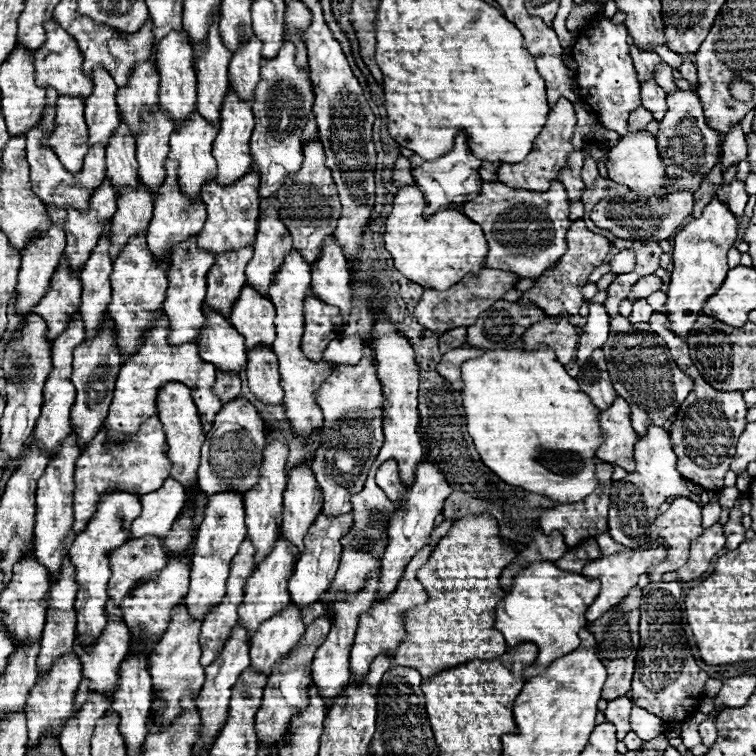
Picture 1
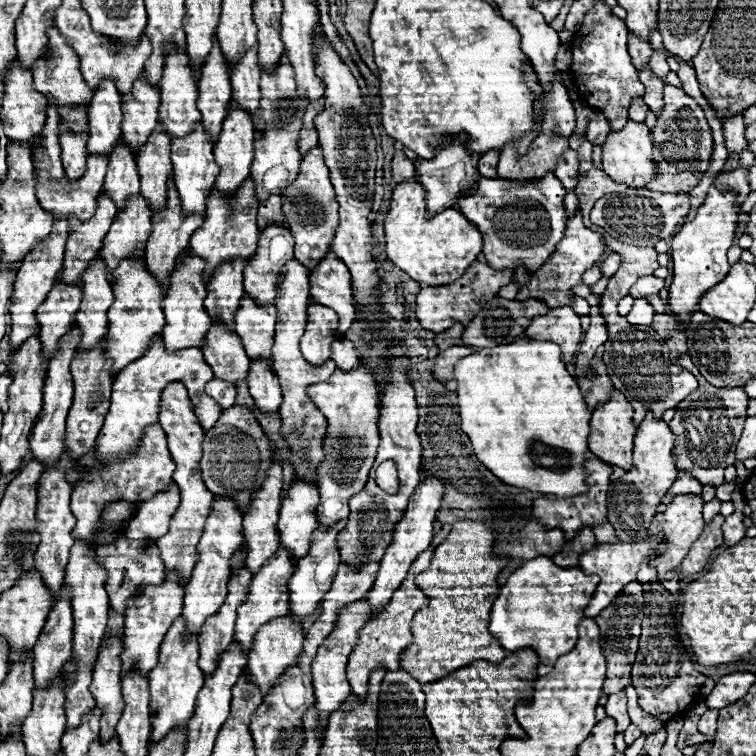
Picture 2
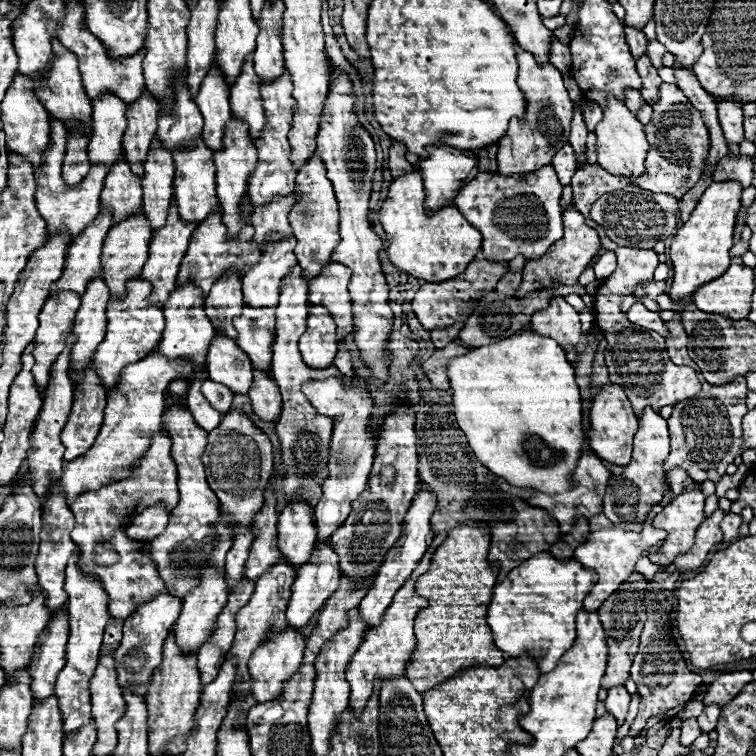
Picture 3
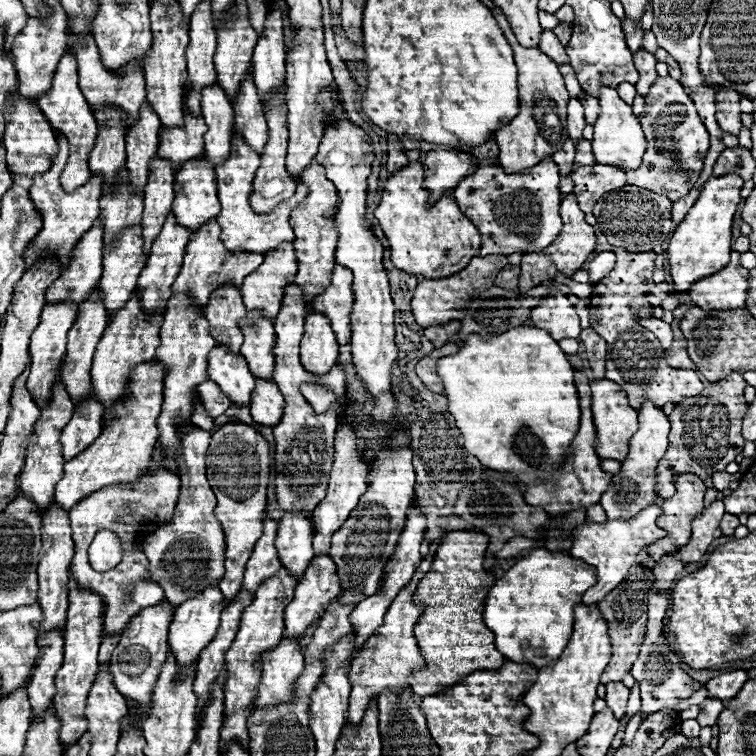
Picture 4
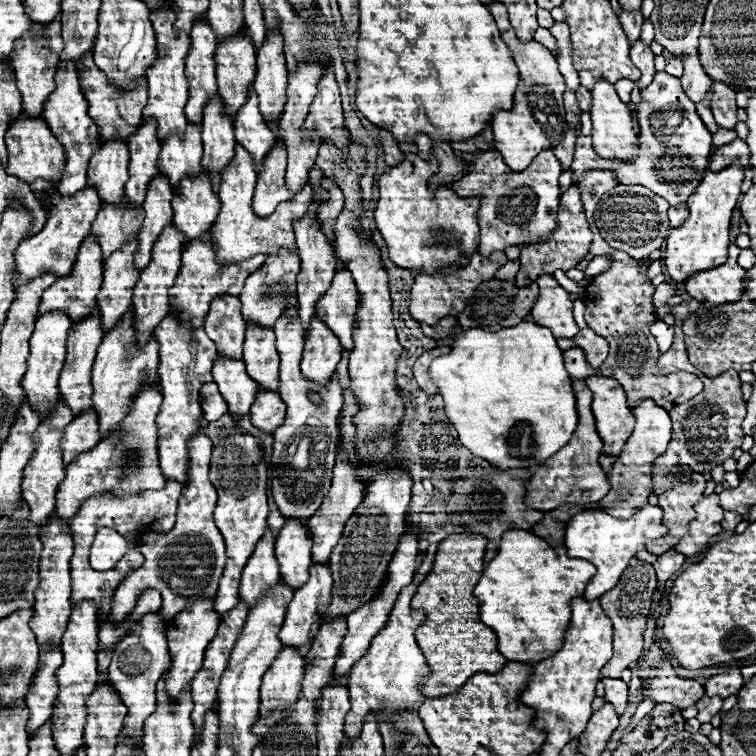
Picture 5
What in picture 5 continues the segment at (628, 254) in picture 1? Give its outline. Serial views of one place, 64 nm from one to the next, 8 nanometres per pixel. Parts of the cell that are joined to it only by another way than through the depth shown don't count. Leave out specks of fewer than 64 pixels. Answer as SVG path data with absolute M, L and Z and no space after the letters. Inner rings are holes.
M594 256L590 262L588 262L588 268L586 268L586 278L592 280L594 276L606 272L610 268L610 258L608 256Z

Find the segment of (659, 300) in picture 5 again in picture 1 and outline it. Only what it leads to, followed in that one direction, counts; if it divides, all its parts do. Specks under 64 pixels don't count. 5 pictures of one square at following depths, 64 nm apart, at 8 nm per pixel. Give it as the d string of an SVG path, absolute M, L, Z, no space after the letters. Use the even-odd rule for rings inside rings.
M654 274L652 276L646 276L634 284L634 288L628 294L628 300L636 302L640 298L648 298L653 292L660 290L660 286L662 286L662 280L660 278L656 278Z

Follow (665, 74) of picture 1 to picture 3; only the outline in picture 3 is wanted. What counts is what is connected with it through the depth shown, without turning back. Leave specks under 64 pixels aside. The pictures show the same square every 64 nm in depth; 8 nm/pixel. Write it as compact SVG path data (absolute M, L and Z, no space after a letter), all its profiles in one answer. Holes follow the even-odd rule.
M650 40L650 42L648 42L646 54L650 56L650 60L652 60L652 64L654 64L656 68L662 66L662 54L664 54L664 52L666 52L666 50L664 50L664 46L662 46L658 40Z

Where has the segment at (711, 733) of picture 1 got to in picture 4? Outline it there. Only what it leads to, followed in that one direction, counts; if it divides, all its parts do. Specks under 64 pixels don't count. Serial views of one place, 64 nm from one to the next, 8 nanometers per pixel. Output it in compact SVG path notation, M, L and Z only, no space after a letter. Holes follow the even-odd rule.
M704 700L702 704L700 704L700 714L698 714L698 724L700 726L714 726L716 724L716 720L718 720L718 714L724 710L724 706L722 706L722 702L720 700Z

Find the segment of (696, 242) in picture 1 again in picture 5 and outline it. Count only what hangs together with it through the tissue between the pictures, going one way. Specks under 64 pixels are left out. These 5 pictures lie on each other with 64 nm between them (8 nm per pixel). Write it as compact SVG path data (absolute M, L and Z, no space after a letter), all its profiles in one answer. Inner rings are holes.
M732 164L720 172L706 170L704 180L688 200L688 220L682 226L670 230L670 236L666 240L664 264L676 284L682 284L688 276L692 276L692 272L716 268L718 264L724 264L724 260L728 258L728 228L732 210L736 208L736 202L740 198L742 178L744 168L740 164Z

